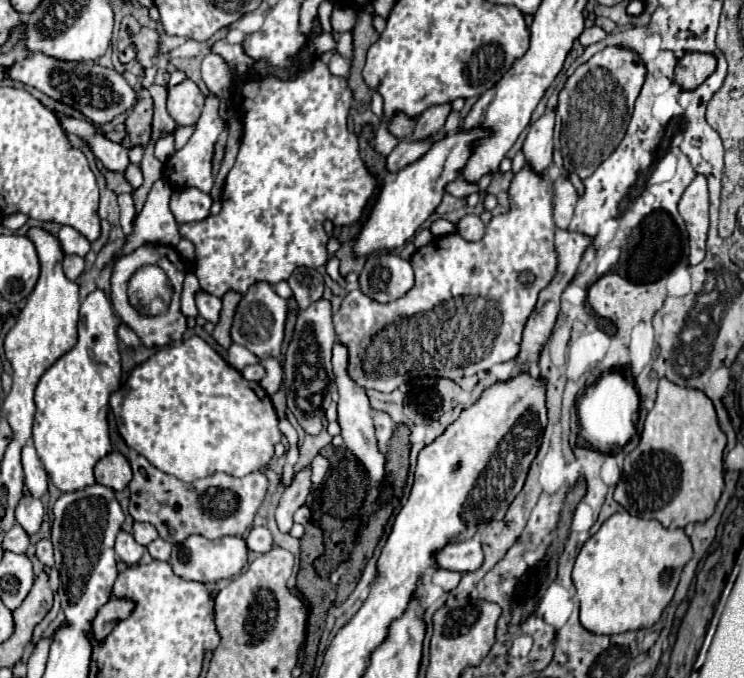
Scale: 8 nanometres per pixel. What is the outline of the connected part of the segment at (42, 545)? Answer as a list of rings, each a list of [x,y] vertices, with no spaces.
[[[41,540],[41,542],[37,544],[37,552],[35,552],[35,556],[39,558],[41,564],[53,568],[53,564],[55,564],[55,562],[53,562],[53,544],[51,544],[49,540]]]

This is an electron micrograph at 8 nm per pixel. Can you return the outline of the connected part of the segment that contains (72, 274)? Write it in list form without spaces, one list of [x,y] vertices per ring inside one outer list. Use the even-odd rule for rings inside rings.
[[[65,256],[63,270],[65,270],[65,276],[69,280],[77,280],[81,276],[83,268],[85,268],[85,260],[81,256]]]

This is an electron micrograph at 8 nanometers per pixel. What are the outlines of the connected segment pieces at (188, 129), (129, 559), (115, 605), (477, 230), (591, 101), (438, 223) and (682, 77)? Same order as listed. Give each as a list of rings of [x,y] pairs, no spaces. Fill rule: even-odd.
[[[194,126],[178,127],[175,133],[175,149],[181,149],[194,132]]]
[[[121,530],[121,532],[117,534],[117,540],[115,540],[115,554],[117,554],[117,558],[123,560],[127,566],[137,564],[137,562],[141,560],[141,556],[143,556],[143,550],[145,550],[145,548],[135,542],[135,538],[133,538],[131,532]]]
[[[109,600],[105,606],[101,606],[92,623],[96,640],[102,643],[103,638],[115,628],[115,624],[125,620],[131,610],[133,604],[129,604],[129,600]]]
[[[467,214],[467,216],[459,222],[457,232],[459,232],[465,240],[473,240],[473,242],[475,242],[475,240],[481,240],[481,238],[483,238],[483,234],[485,234],[485,224],[481,222],[479,216]]]
[[[607,46],[567,78],[557,104],[557,116],[563,122],[561,154],[567,170],[577,172],[585,180],[615,152],[627,132],[645,78],[647,68],[641,56],[625,46]]]
[[[435,220],[435,222],[431,224],[431,232],[433,232],[433,236],[451,234],[453,230],[455,230],[455,226],[453,226],[451,222],[447,222],[447,220]]]
[[[685,52],[685,56],[677,60],[675,82],[683,90],[693,90],[697,88],[697,84],[701,84],[707,76],[715,72],[715,66],[717,66],[717,60],[713,54]]]

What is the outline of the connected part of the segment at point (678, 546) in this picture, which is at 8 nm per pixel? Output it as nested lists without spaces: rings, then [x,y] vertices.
[[[617,512],[613,514],[609,520],[603,522],[603,526],[599,528],[597,534],[593,534],[581,548],[577,560],[575,560],[575,566],[573,566],[573,584],[575,584],[575,590],[577,590],[577,598],[581,602],[581,624],[585,630],[593,632],[593,634],[621,634],[621,632],[627,632],[627,630],[641,630],[641,628],[651,628],[653,624],[659,622],[665,606],[671,602],[673,598],[673,592],[677,588],[677,582],[679,582],[679,574],[683,570],[683,566],[693,558],[693,548],[691,548],[691,542],[689,538],[685,536],[685,532],[681,528],[675,528],[675,530],[669,530],[669,528],[663,528],[657,520],[643,520],[643,518],[635,518],[631,516],[629,512]]]

